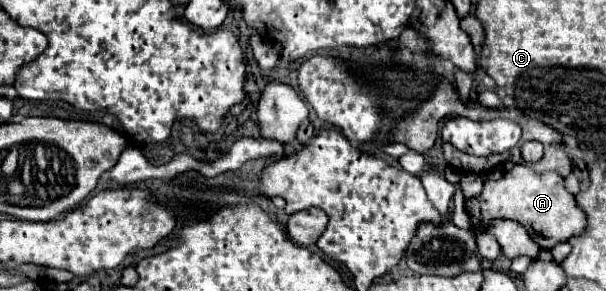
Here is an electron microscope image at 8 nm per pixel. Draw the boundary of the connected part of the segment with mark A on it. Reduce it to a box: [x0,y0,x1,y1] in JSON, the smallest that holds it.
[464,164,586,250]

